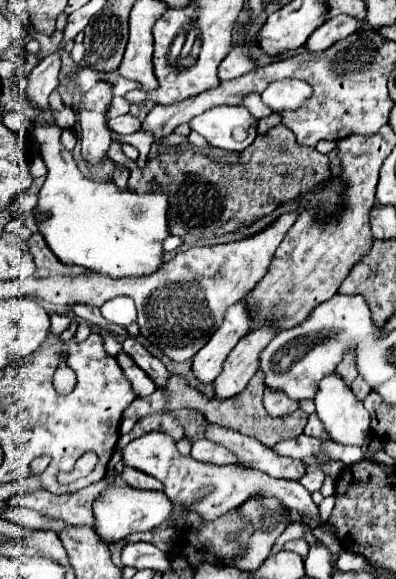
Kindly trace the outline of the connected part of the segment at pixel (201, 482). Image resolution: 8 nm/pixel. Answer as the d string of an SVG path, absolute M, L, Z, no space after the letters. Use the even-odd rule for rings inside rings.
M150 432L150 434L144 434L144 436L132 440L128 446L124 446L122 460L124 460L126 466L132 466L136 470L142 470L144 474L158 478L164 484L164 492L172 500L174 506L178 506L180 510L198 512L204 522L212 522L212 520L224 516L226 512L234 510L236 506L240 506L244 500L248 500L254 494L280 498L290 510L296 510L296 514L300 518L310 518L310 520L320 518L318 506L312 502L310 492L300 482L270 478L268 474L264 474L260 470L244 468L242 464L214 466L214 464L198 462L190 456L182 456L176 450L174 440L168 434L162 434L162 432ZM202 488L212 488L212 490L204 498L196 500L196 494Z

